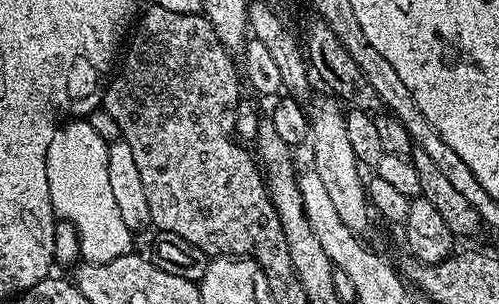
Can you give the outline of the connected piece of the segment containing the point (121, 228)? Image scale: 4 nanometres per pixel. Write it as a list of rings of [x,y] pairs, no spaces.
[[[68,122],[56,129],[46,154],[46,178],[50,182],[52,208],[61,221],[71,222],[76,227],[81,257],[90,264],[105,264],[133,251],[134,233],[128,229],[126,222],[122,222],[122,213],[114,203],[114,193],[110,190],[108,145],[87,122]]]

